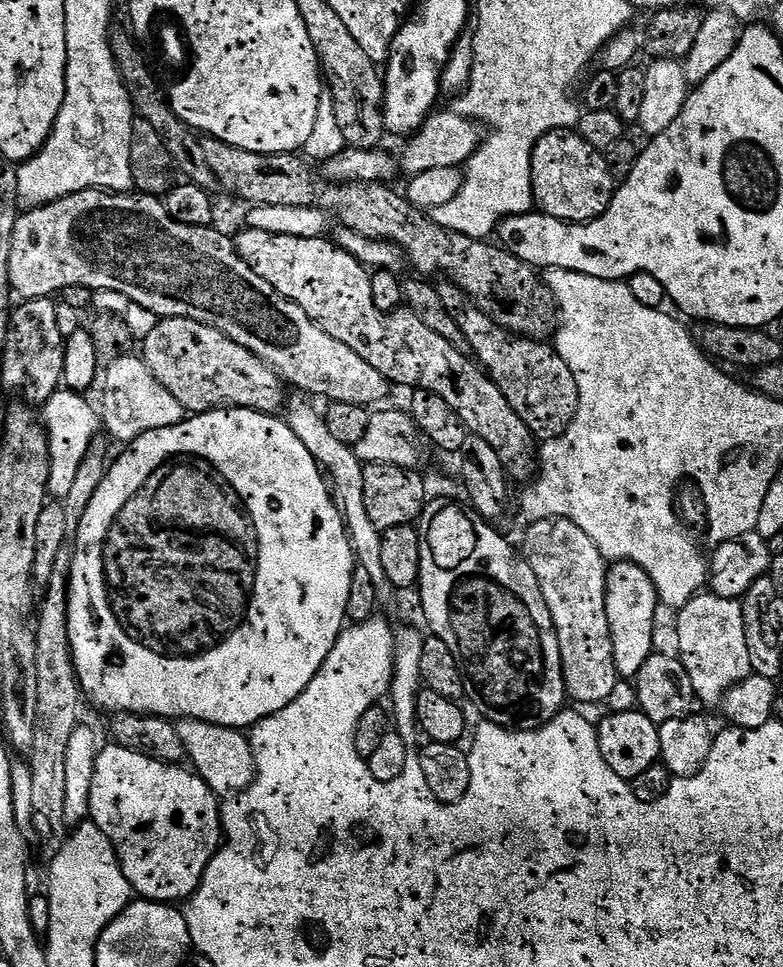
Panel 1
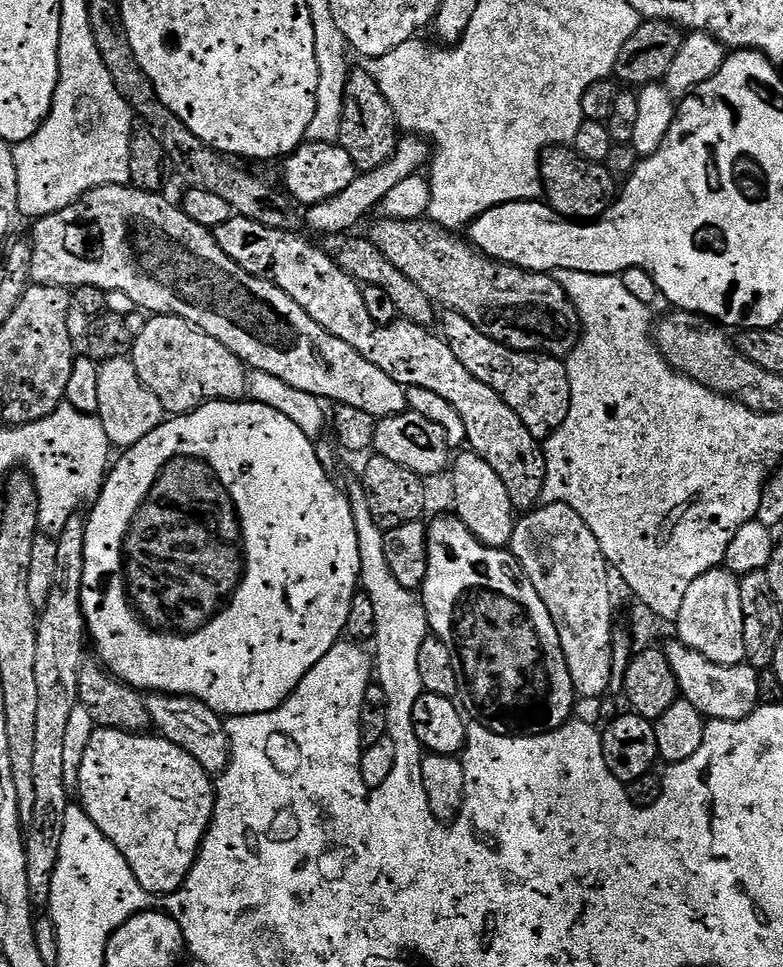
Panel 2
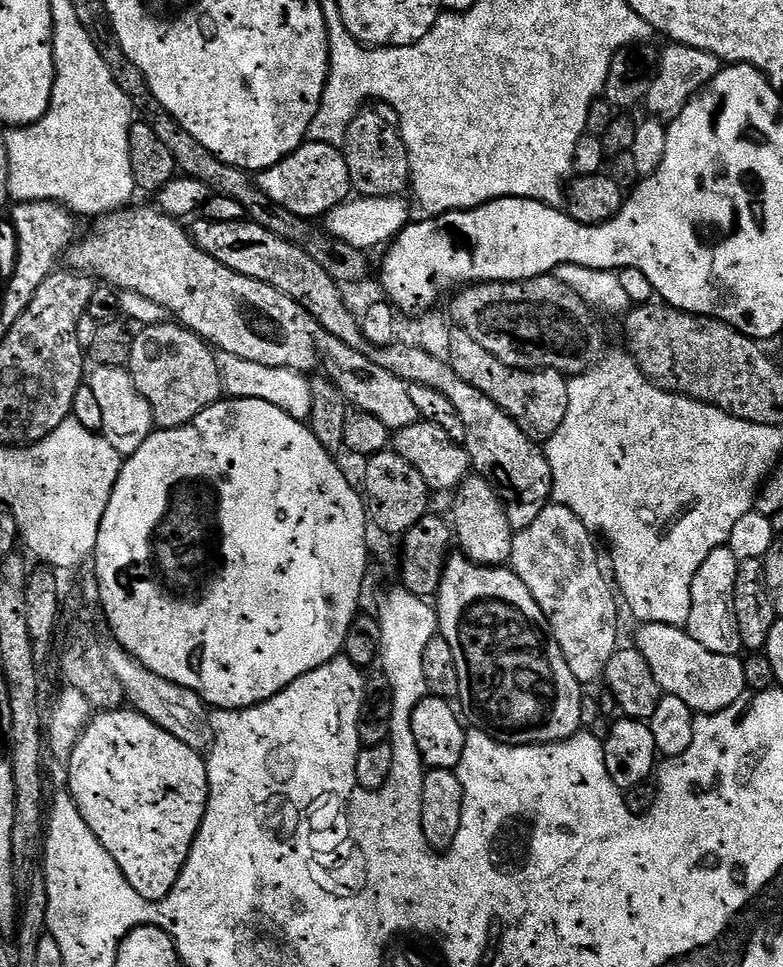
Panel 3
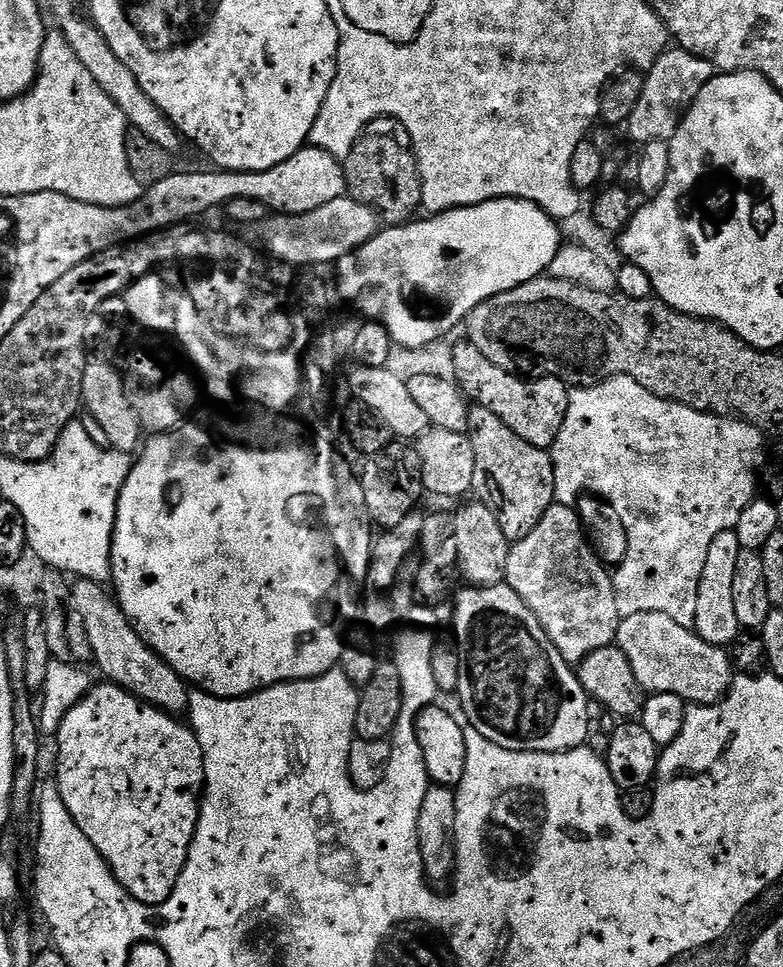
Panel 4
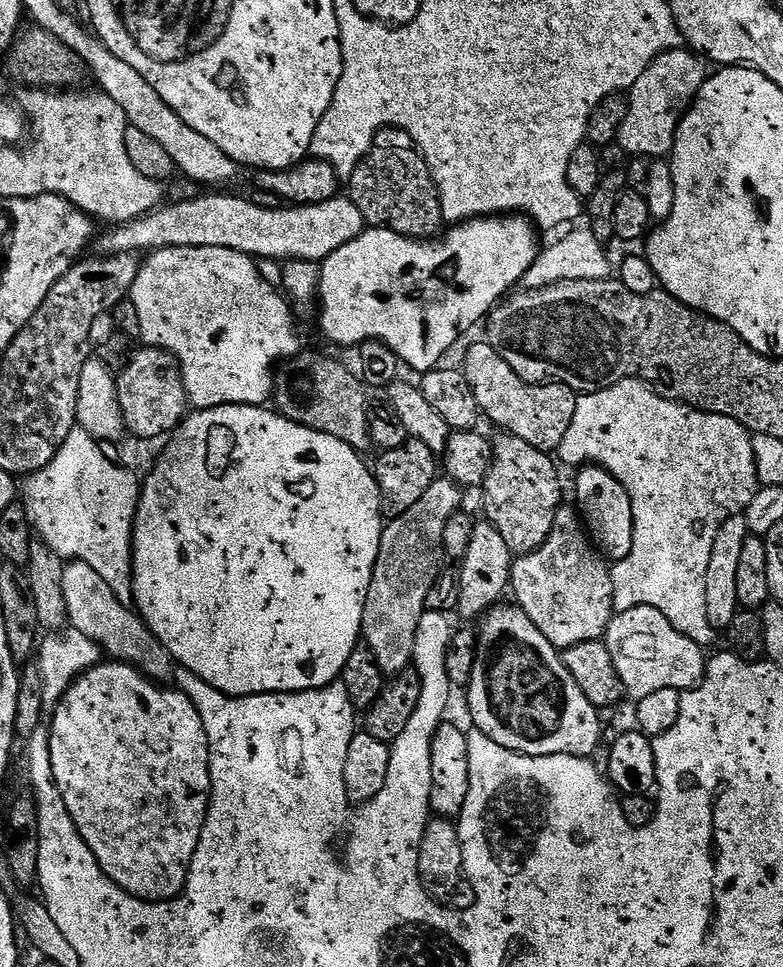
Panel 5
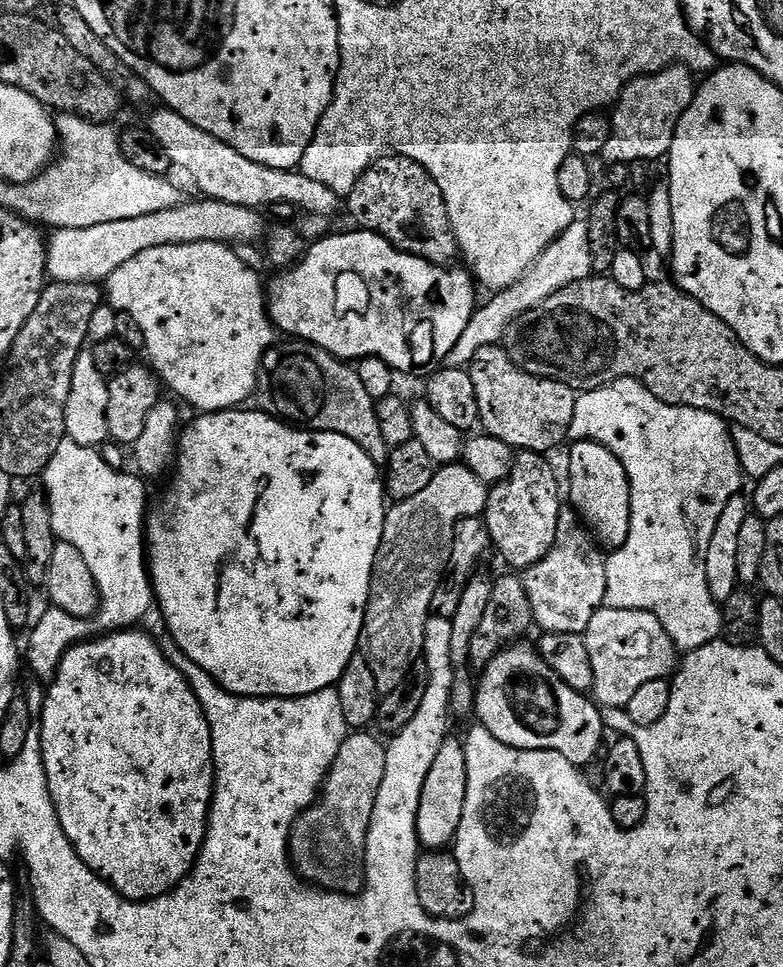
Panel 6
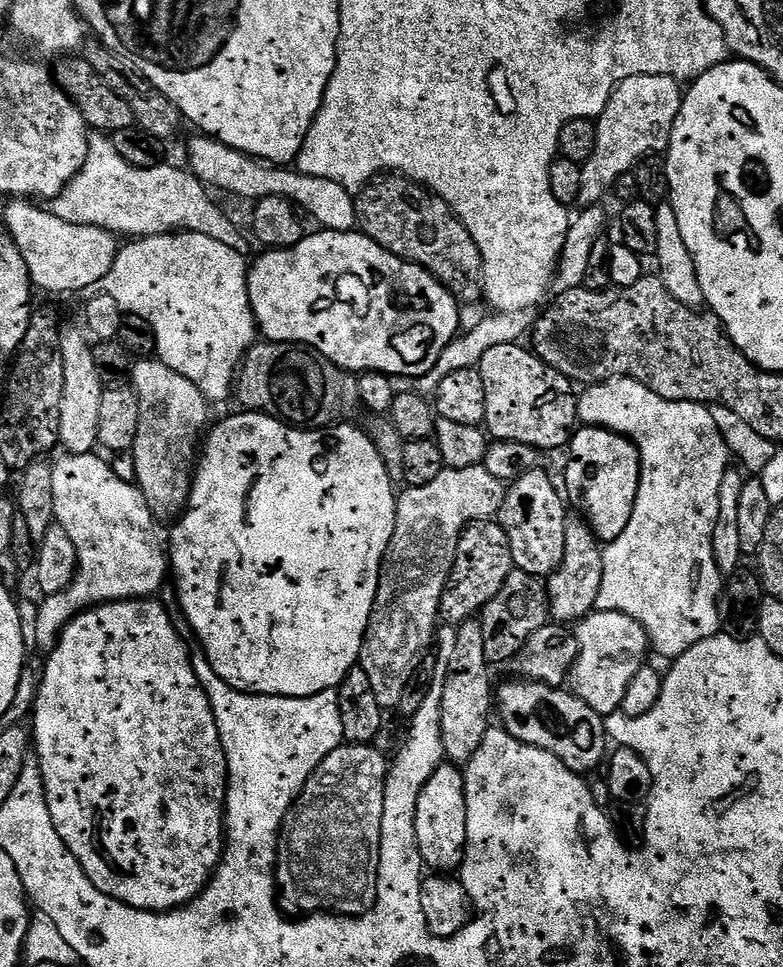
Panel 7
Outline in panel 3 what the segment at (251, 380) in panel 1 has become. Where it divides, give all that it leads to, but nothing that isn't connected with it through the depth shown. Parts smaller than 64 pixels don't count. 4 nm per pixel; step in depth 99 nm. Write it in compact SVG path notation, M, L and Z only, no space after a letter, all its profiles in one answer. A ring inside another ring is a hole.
M179 322L149 324L142 334L133 337L128 372L138 386L138 394L150 402L157 429L177 428L188 424L202 410L216 404L225 395L220 377L220 362L207 340Z

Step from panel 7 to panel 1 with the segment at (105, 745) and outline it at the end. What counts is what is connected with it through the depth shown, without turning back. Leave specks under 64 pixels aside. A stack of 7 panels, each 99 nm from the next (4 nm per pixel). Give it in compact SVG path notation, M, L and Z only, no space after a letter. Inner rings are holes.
M115 742L109 745L96 754L88 803L91 823L113 844L120 868L137 897L187 901L222 843L221 801L195 771L146 758L146 754L126 750Z

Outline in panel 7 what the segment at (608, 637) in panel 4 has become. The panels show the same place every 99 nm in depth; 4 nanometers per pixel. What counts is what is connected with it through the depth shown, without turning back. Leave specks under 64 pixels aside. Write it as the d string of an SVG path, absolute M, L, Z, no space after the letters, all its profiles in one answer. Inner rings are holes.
M569 515L566 522L566 546L562 554L562 562L546 580L548 611L555 623L572 626L594 611L598 602L598 590L602 590L603 569L604 553L601 541L592 532L583 515Z

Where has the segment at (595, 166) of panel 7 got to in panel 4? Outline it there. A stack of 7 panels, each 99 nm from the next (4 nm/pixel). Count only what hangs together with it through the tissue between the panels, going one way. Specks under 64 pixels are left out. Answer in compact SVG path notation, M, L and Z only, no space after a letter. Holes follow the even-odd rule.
M679 46L669 47L647 69L642 98L638 98L638 106L634 106L634 114L630 114L626 125L629 138L637 140L640 146L655 140L671 141L688 107L713 75L713 66L706 58Z

